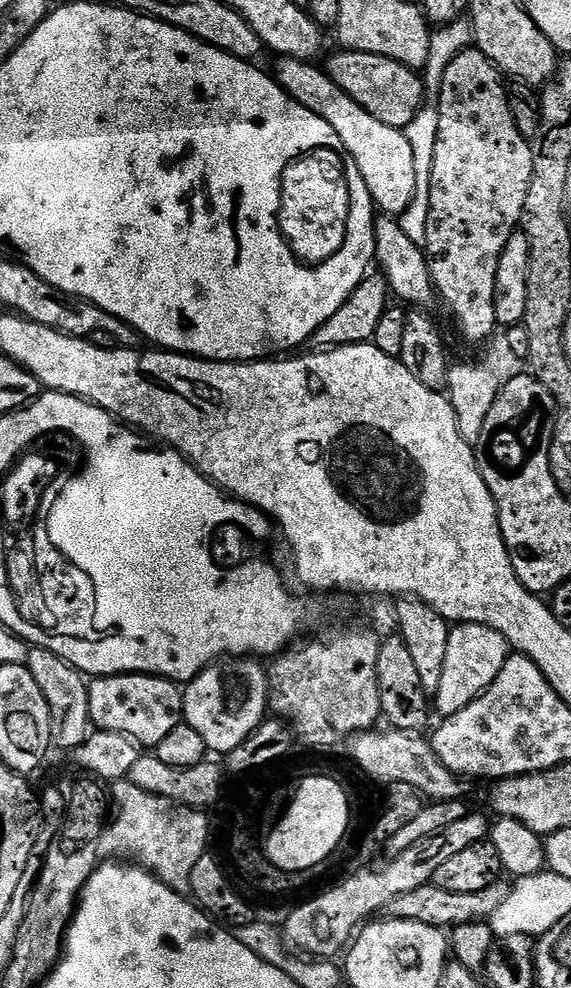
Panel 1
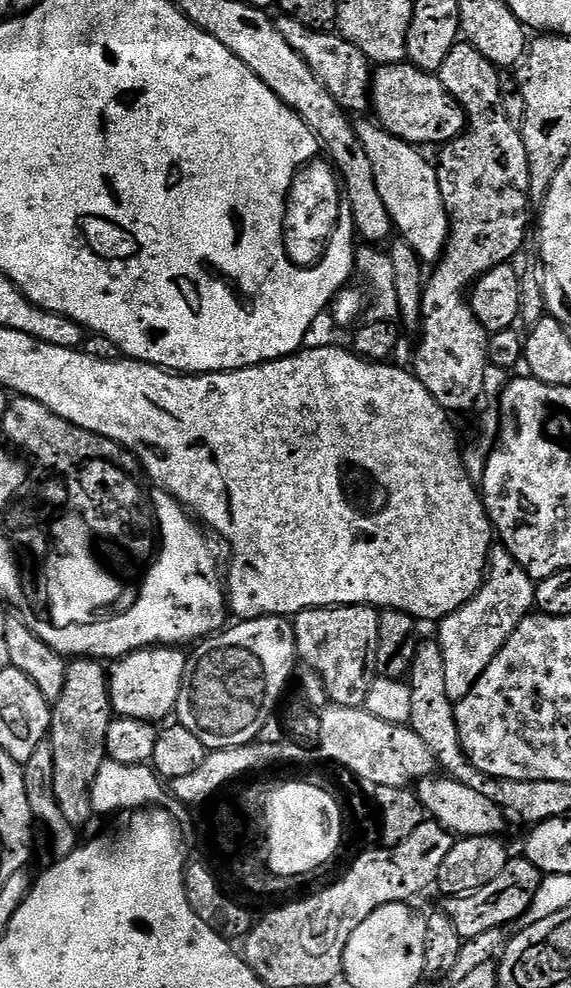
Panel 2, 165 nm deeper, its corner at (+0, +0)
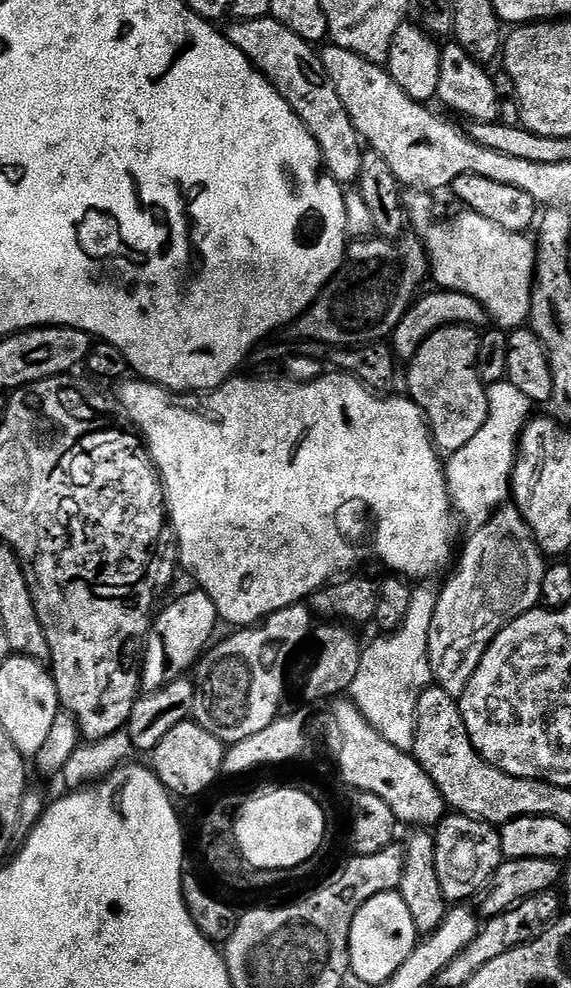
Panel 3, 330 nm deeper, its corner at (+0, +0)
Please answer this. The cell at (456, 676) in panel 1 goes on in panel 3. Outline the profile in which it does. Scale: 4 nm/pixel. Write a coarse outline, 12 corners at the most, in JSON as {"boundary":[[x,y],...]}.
{"boundary":[[515,506],[471,533],[428,657],[459,698],[540,604],[546,557]]}

